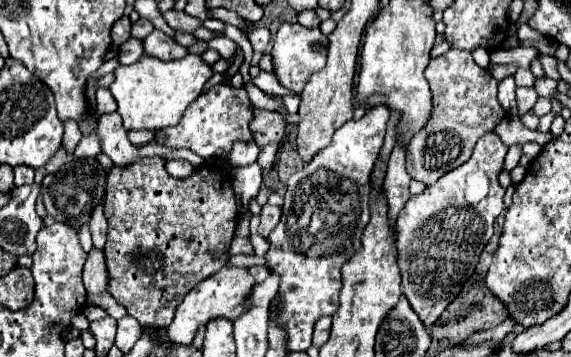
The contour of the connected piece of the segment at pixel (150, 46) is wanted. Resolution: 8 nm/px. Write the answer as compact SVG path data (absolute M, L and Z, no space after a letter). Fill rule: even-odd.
M154 29L146 41L142 41L142 47L146 51L146 55L158 57L162 61L174 61L181 59L188 54L187 48L183 47L183 51L176 51L176 41L170 39L168 35L164 35L162 31Z

